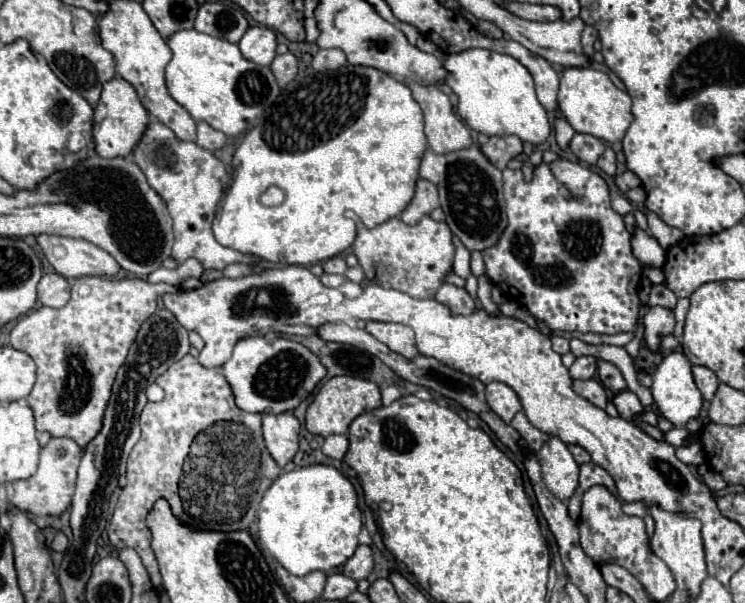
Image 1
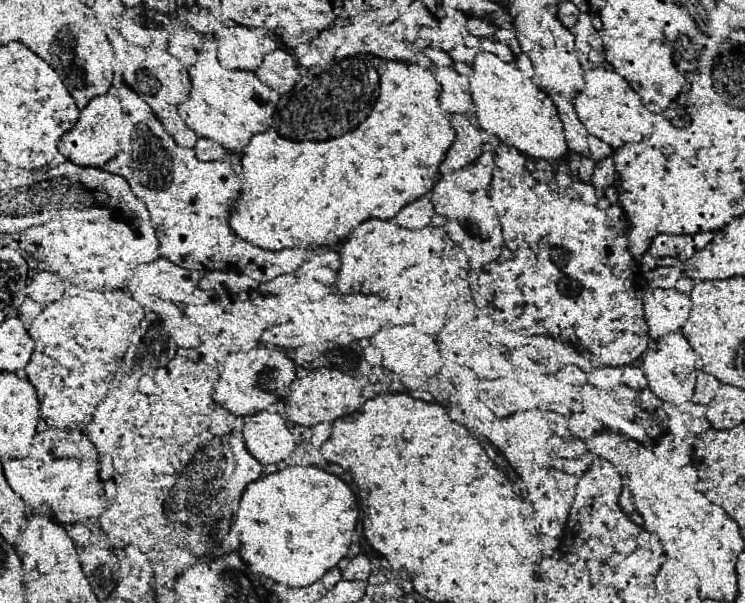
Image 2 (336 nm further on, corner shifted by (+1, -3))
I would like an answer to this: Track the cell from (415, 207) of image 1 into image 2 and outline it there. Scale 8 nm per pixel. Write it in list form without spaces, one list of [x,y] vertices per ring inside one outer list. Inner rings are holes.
[[[421,197],[421,199],[415,199],[413,203],[407,203],[397,215],[395,215],[395,223],[399,227],[405,227],[405,229],[421,229],[429,223],[429,219],[433,217],[433,205],[429,199]]]

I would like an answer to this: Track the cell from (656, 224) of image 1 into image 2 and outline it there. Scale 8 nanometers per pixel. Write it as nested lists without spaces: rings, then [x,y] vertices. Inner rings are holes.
[[[711,231],[695,233],[695,235],[657,235],[649,247],[649,253],[659,257],[677,257],[681,261],[691,259],[701,247],[705,247],[713,239]]]

